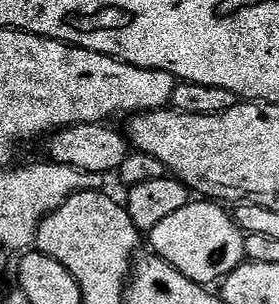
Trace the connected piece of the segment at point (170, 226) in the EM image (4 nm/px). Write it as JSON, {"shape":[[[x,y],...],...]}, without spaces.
{"shape":[[[195,199],[190,205],[181,207],[181,211],[169,215],[157,227],[149,231],[154,256],[165,259],[181,275],[193,279],[199,285],[211,287],[222,282],[237,266],[244,264],[244,232],[235,223],[235,218],[227,213],[222,204],[210,199]]]}

